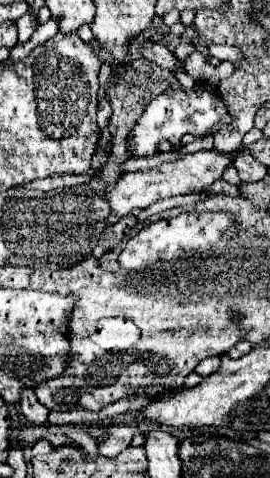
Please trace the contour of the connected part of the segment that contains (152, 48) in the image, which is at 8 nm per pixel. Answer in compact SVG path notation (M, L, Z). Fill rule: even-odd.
M144 43L140 47L140 53L142 53L144 59L148 59L152 63L158 63L160 67L176 71L176 57L168 51L166 45L162 45L162 43Z

